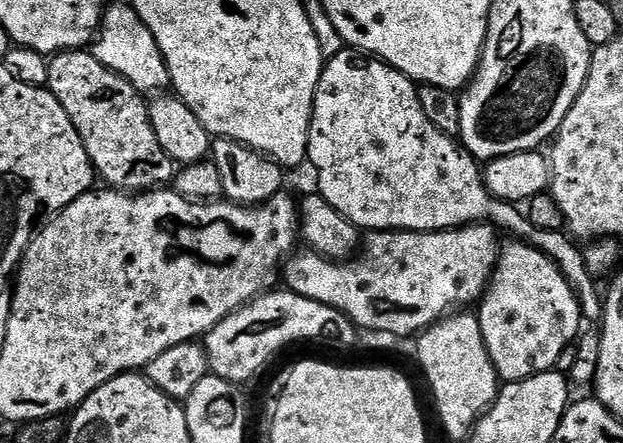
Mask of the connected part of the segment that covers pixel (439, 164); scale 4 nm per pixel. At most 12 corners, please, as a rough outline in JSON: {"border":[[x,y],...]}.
{"border":[[349,48],[324,63],[307,159],[365,232],[510,230],[582,319],[603,294],[564,229],[485,187],[418,87]]}

